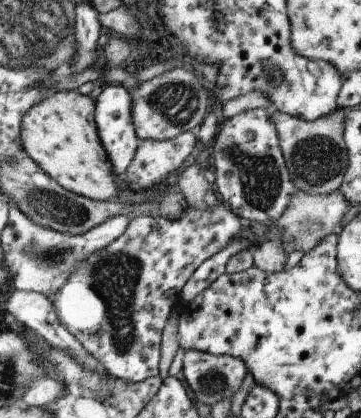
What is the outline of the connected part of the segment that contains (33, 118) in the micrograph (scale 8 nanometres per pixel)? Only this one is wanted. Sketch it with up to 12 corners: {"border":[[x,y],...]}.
{"border":[[55,91],[22,115],[24,155],[88,199],[121,178],[98,141],[95,101]]}

